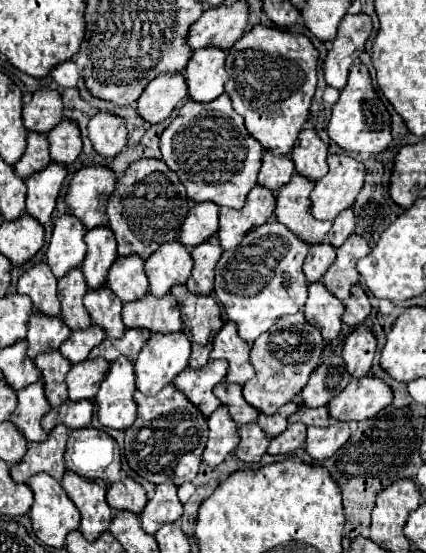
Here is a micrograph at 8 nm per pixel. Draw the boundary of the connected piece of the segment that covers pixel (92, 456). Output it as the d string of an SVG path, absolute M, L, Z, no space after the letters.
M98 429L70 431L64 461L68 471L86 479L104 479L108 485L124 477L118 443Z

